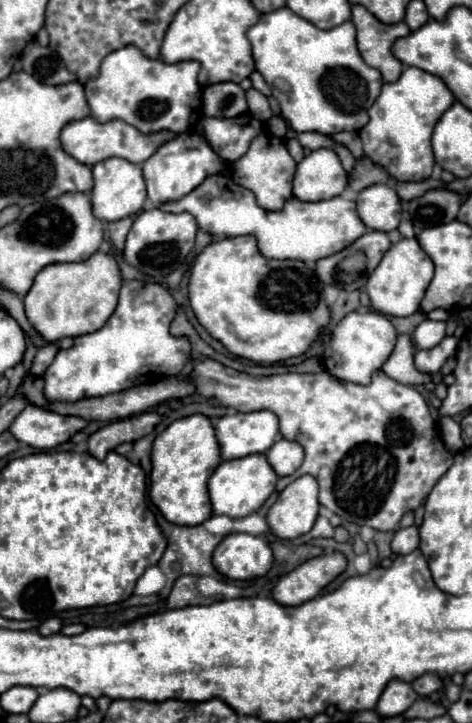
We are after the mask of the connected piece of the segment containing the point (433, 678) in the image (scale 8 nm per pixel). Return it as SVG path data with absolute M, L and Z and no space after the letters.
M424 674L412 682L412 688L420 698L426 698L442 688L442 680L436 674Z

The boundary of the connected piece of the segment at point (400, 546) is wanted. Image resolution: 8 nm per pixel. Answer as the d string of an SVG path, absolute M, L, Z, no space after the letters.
M416 526L396 530L396 534L392 538L392 552L394 554L410 554L410 552L418 550L418 546L420 546L420 536L418 536Z

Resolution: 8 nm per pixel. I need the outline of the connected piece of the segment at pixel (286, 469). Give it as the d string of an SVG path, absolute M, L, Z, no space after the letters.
M280 438L266 452L266 458L270 460L270 466L276 470L278 476L290 476L300 468L304 460L304 448L296 440Z

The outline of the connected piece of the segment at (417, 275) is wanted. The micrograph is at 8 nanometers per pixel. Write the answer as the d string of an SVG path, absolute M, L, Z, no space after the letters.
M402 238L386 252L386 256L382 258L378 268L370 274L370 278L366 282L366 292L370 296L372 308L376 312L382 312L388 316L412 316L414 312L420 310L422 296L424 296L432 276L434 276L434 264L426 256L426 252L422 252L418 240Z

